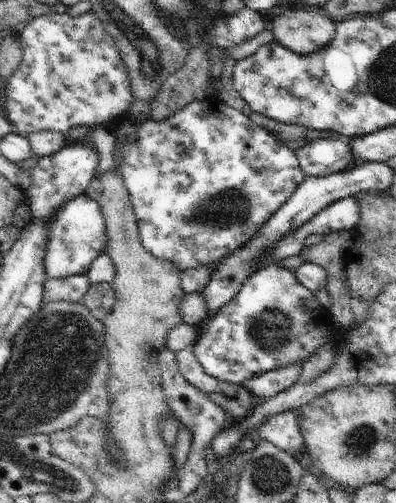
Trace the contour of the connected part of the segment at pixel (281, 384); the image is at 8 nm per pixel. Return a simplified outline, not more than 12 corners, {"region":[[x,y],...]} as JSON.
{"region":[[287,365],[241,383],[260,402],[289,389],[304,365]]}

